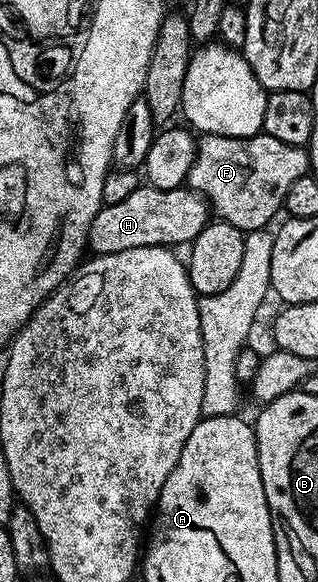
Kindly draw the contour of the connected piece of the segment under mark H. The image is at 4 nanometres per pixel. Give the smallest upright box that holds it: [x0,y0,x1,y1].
[86,184,212,255]

